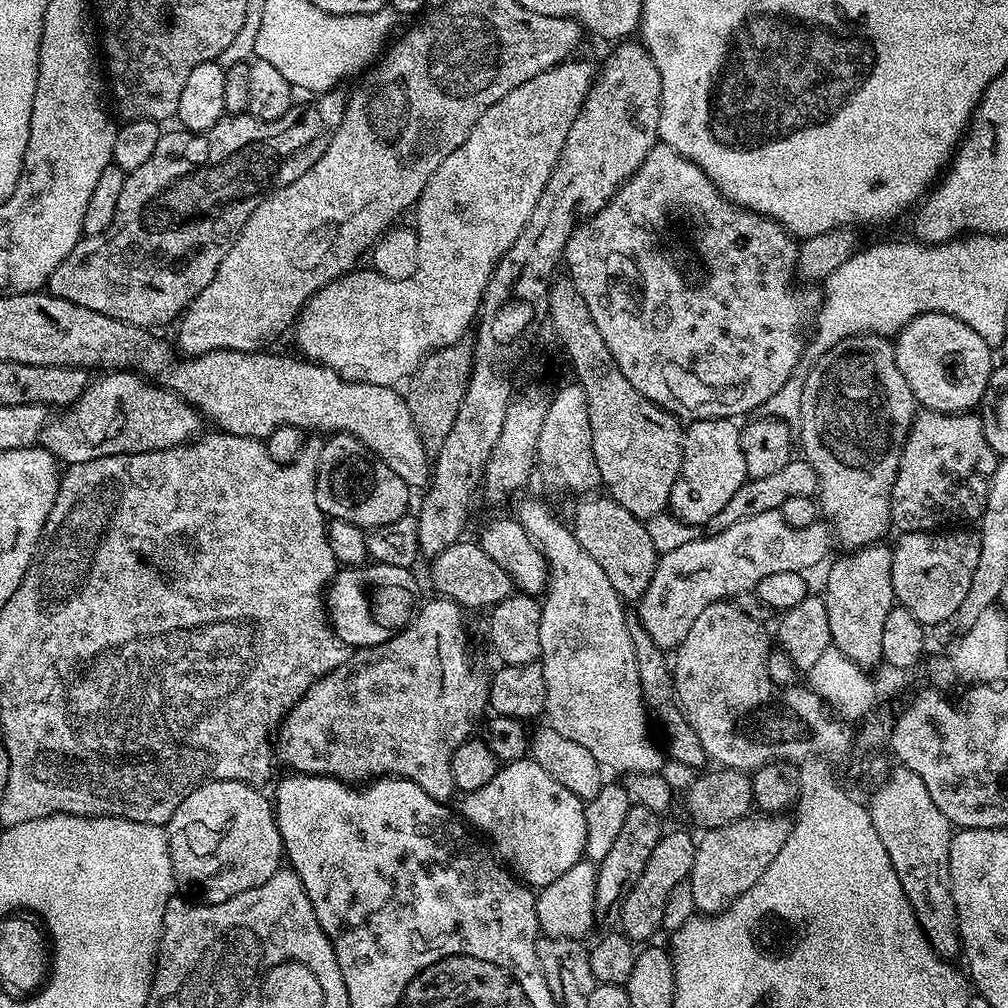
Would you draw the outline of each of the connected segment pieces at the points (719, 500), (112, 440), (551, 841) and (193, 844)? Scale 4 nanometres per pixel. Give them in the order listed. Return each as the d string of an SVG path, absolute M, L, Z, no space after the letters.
M735 419L693 420L684 428L682 464L668 499L672 516L686 524L706 526L749 479L746 458L742 458L740 429Z
M108 370L91 381L88 389L72 404L63 409L64 416L49 419L40 434L39 443L51 452L57 461L65 465L78 462L94 462L94 458L106 458L118 454L142 454L154 450L166 450L179 444L189 443L201 435L200 412L177 392L163 386L151 388L143 375L132 370Z
M531 758L513 760L497 767L494 778L490 778L490 782L486 782L486 786L467 793L463 799L463 819L477 833L485 832L492 839L491 847L498 853L499 859L523 883L533 889L539 890L550 886L550 882L554 882L554 878L566 874L566 870L570 870L570 866L577 864L584 856L586 844L585 801L581 800L579 796L570 794L570 790L566 790L566 786L562 786L562 782L554 782L554 778L550 778L550 774L546 774L546 770L542 770L542 766L538 766L538 762L534 762Z
M207 780L185 798L178 810L174 810L166 831L172 872L181 889L184 887L197 892L200 895L197 897L205 904L217 904L226 902L226 898L234 898L234 894L262 886L266 878L274 878L285 859L284 843L276 825L273 801L269 797L267 800L264 794L261 789L237 780Z

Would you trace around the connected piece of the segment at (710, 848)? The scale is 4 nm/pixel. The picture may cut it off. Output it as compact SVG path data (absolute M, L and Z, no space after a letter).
M749 814L728 825L705 831L704 837L696 840L692 875L686 883L694 890L697 913L723 912L743 892L750 890L762 874L766 874L766 866L770 866L770 862L778 858L778 850L786 846L786 838L793 826L793 821L788 818L784 814Z

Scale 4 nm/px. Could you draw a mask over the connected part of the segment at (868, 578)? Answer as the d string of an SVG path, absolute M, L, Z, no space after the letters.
M877 542L840 554L844 556L838 557L836 561L833 559L827 565L827 568L829 567L828 577L824 580L824 590L822 590L830 622L831 647L846 654L846 658L850 658L850 662L854 662L859 668L865 670L872 670L872 667L876 663L879 665L883 659L882 629L886 622L886 614L890 614L890 610L896 604L896 595L892 585L892 548L886 545L887 543Z

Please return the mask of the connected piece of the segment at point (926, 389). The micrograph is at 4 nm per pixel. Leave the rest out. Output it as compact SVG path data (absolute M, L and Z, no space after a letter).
M927 312L904 325L895 337L896 361L910 382L917 405L930 412L972 412L983 401L994 367L994 350L966 322Z

